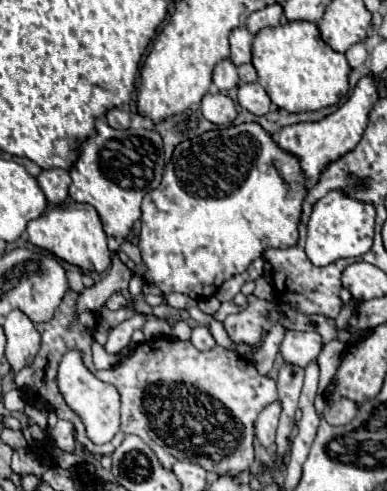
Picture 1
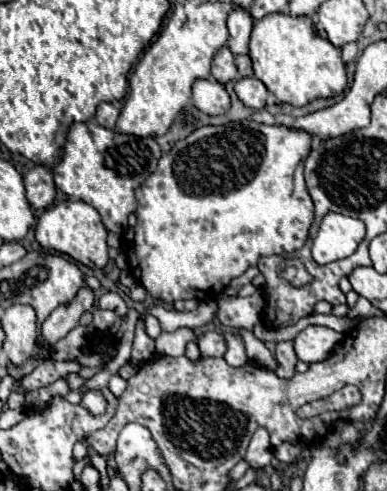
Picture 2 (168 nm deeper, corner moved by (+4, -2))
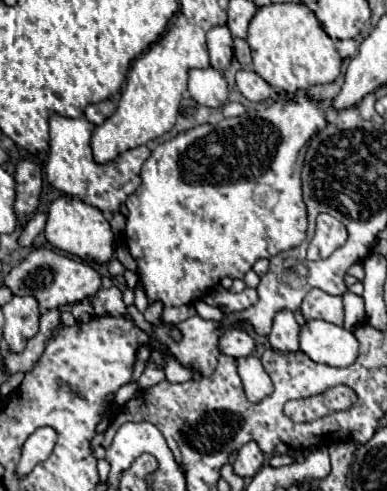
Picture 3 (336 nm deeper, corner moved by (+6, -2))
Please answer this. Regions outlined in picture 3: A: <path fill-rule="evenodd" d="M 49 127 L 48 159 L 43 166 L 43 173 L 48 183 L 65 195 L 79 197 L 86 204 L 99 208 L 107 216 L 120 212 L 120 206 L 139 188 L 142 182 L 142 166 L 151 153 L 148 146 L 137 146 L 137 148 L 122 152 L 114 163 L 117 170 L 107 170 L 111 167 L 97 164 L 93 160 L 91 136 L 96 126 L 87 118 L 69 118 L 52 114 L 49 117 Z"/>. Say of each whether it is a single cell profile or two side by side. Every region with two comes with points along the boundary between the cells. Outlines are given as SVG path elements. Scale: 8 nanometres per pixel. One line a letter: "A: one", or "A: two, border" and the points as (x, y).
A: one

